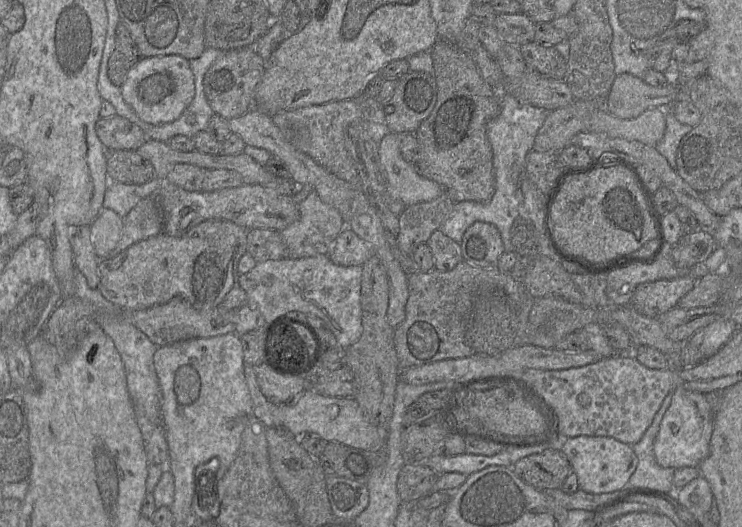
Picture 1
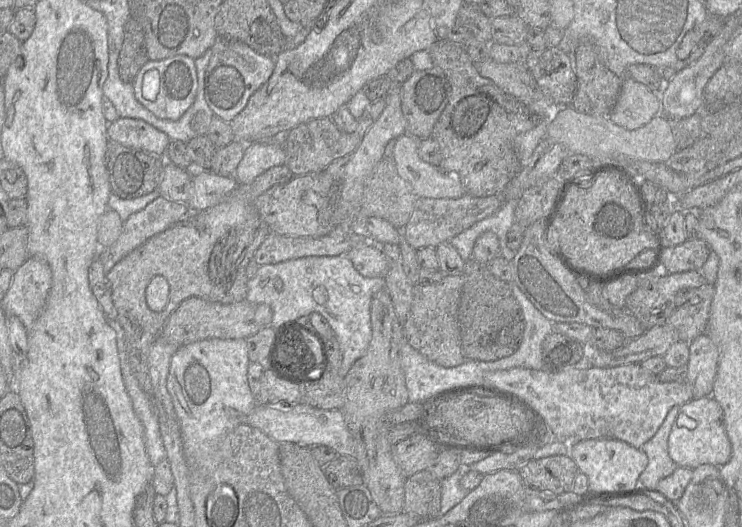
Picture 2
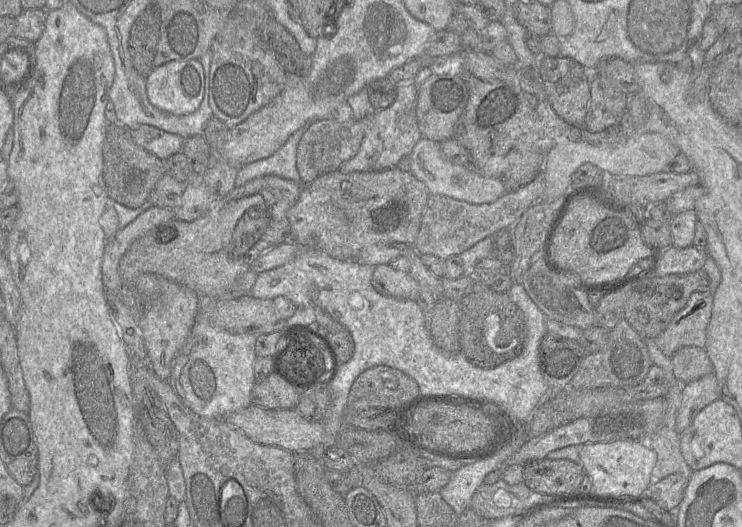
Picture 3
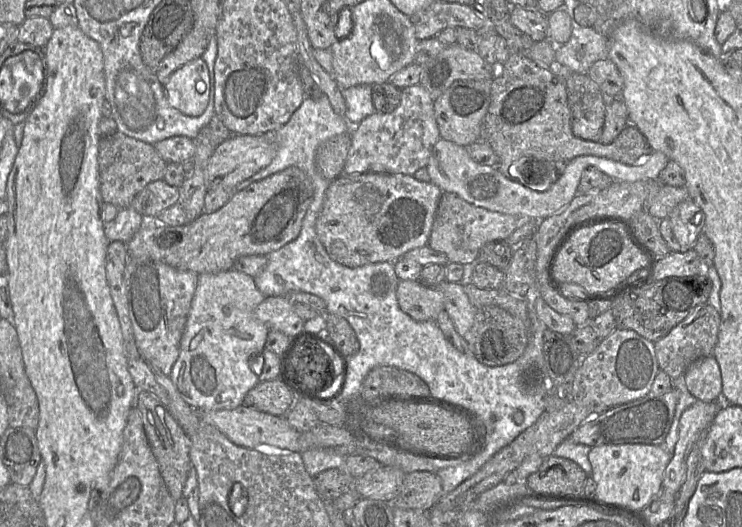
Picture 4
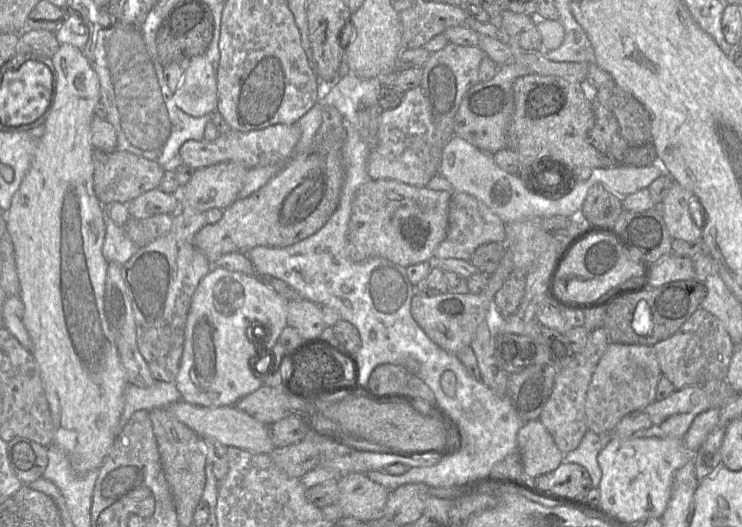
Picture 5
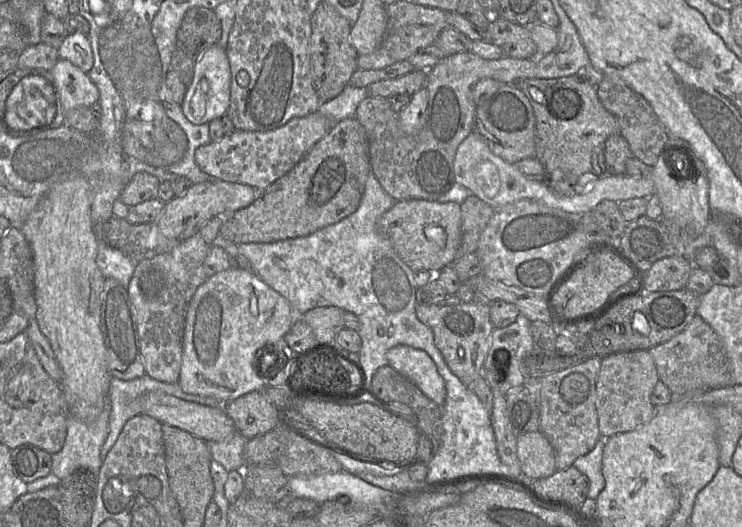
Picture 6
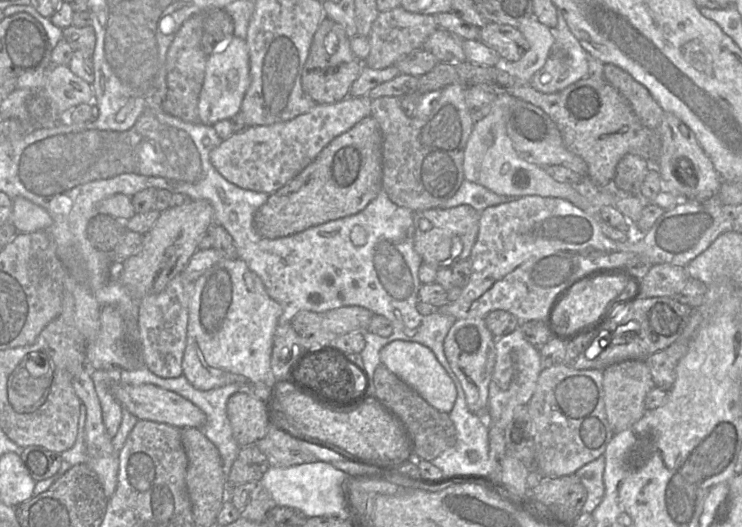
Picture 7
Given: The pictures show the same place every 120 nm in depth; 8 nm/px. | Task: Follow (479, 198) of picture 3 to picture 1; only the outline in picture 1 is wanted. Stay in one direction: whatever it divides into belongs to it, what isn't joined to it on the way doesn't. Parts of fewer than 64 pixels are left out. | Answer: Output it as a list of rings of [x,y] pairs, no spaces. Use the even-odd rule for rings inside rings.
[[[390,131],[383,137],[379,143],[379,158],[390,195],[406,206],[430,201],[443,194],[443,188],[437,182],[420,175],[415,165],[402,157],[399,134]]]

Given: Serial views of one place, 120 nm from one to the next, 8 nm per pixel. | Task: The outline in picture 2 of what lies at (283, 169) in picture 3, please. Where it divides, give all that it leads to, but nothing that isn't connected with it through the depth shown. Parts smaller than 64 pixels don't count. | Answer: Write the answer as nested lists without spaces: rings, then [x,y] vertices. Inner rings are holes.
[[[250,143],[233,174],[239,185],[249,184],[274,166],[286,164],[286,152],[278,143]]]

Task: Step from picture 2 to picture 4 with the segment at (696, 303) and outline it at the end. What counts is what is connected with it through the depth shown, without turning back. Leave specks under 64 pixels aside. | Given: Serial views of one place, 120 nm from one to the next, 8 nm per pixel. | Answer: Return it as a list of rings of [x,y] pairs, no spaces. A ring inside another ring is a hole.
[[[708,303],[699,305],[666,336],[654,343],[658,365],[672,380],[682,379],[687,368],[697,359],[713,356],[718,341],[720,313]]]

